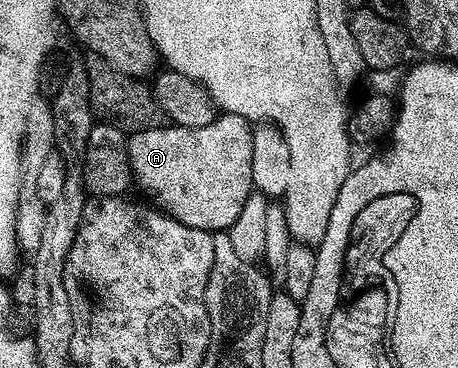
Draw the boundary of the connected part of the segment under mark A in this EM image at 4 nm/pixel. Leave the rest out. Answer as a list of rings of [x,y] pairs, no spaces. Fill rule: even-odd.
[[[223,114],[219,124],[191,132],[146,132],[130,144],[131,177],[166,215],[205,232],[225,232],[254,191],[251,121]]]

